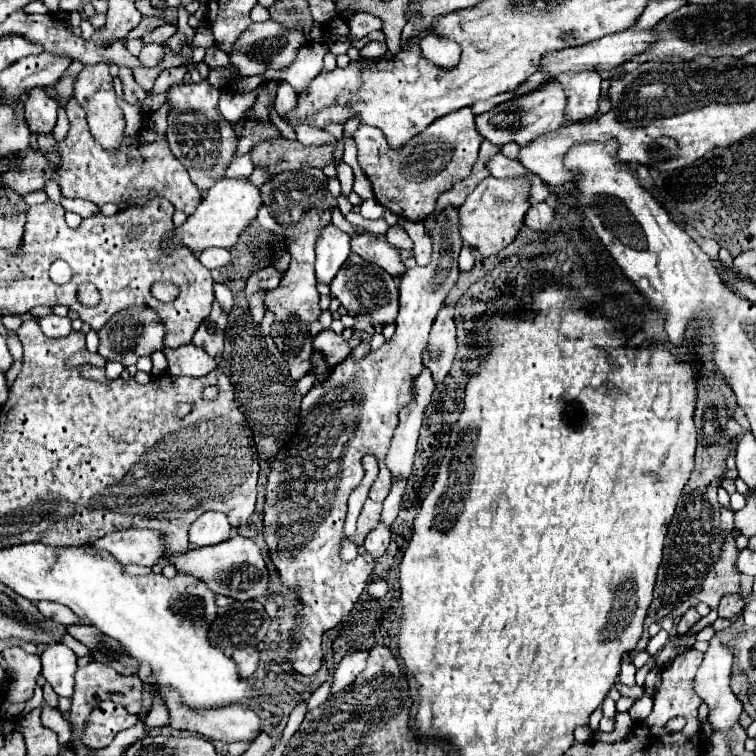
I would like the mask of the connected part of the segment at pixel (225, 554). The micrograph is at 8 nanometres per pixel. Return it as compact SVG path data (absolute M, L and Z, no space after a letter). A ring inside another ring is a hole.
M234 535L230 537L228 541L222 541L218 545L212 545L212 547L200 547L200 549L190 549L182 555L172 555L168 557L168 563L174 565L180 573L188 573L188 575L194 575L196 579L204 581L214 593L218 595L226 595L226 597L232 597L232 599L240 599L240 601L248 601L248 599L260 599L262 595L266 595L266 585L268 585L268 569L264 565L264 559L260 555L260 549L254 541L242 537L242 535ZM238 567L254 567L258 571L258 579L252 583L250 589L244 589L242 593L240 591L232 591L228 581L230 581L230 573Z

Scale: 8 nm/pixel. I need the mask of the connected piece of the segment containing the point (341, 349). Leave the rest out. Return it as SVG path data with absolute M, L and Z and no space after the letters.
M322 331L314 337L314 349L324 353L324 359L330 367L338 365L348 357L348 341L342 335L336 335L334 331Z

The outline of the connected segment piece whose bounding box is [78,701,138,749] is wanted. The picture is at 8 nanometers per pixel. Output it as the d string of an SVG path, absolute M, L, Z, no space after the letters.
M114 701L98 703L88 715L86 729L78 741L90 749L102 749L112 743L112 739L138 723L138 715L126 713L126 709Z

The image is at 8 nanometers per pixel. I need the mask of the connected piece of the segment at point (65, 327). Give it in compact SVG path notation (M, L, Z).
M48 315L48 317L38 319L38 323L40 323L44 335L54 337L54 339L58 339L58 337L66 337L66 335L72 331L72 327L70 327L70 319L68 319L68 317Z

